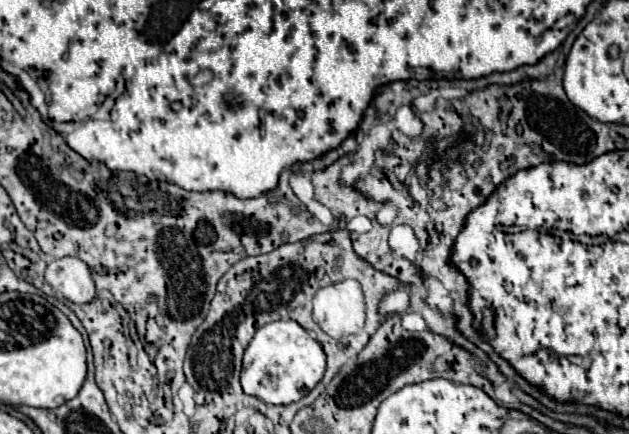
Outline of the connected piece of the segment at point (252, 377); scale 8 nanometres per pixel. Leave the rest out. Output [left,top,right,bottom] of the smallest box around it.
[240,320,326,404]

